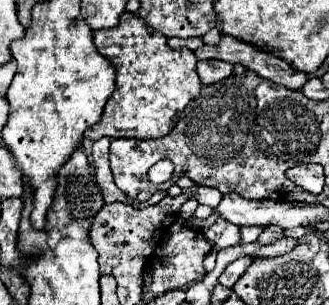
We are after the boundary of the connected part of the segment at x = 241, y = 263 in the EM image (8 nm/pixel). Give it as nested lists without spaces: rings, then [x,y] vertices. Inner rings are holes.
[[[239,257],[239,259],[235,259],[233,263],[229,263],[227,269],[221,273],[219,283],[221,283],[223,287],[229,287],[229,289],[231,289],[231,287],[237,283],[237,279],[249,269],[249,265],[253,263],[253,259],[255,259],[255,257]]]

